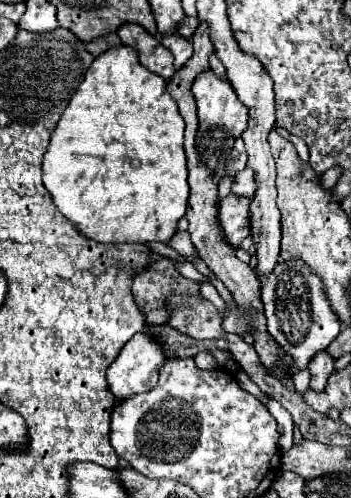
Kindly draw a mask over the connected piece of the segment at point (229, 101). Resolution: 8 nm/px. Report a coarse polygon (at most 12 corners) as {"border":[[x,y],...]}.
{"border":[[195,78],[197,152],[215,170],[243,134],[249,110],[231,84]]}

